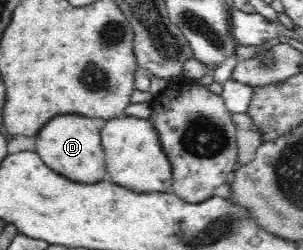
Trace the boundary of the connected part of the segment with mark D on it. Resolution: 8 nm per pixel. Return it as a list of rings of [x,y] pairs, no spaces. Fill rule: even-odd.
[[[60,115],[48,121],[36,135],[36,153],[45,161],[46,165],[56,173],[75,182],[94,183],[107,178],[104,153],[101,145],[101,129],[94,124],[94,119],[81,115]]]

